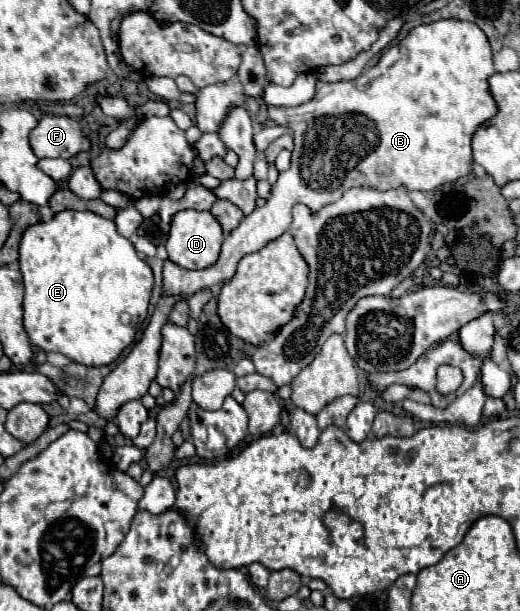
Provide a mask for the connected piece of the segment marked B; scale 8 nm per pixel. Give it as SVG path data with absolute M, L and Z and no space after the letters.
M436 20L430 24L420 24L412 28L406 36L406 44L396 44L388 48L376 66L366 70L362 76L350 82L316 82L316 94L310 102L296 108L268 108L268 116L292 132L294 150L292 164L286 172L280 172L278 182L274 184L270 198L262 208L256 208L246 216L240 226L226 236L218 260L204 270L184 270L170 260L164 260L164 294L158 304L158 310L152 314L150 324L146 326L142 340L132 348L132 352L104 378L104 384L96 396L98 416L110 420L116 416L118 408L130 400L140 400L158 370L158 350L160 350L160 328L168 320L172 304L180 298L186 298L202 288L212 284L224 284L236 272L236 266L242 256L264 248L268 242L284 234L292 222L292 206L302 202L312 212L320 210L324 204L338 200L346 190L354 186L366 188L398 188L406 186L408 190L434 190L446 182L454 182L472 172L472 148L470 138L474 130L496 114L496 104L488 92L488 78L494 74L492 50L486 34L472 22L462 20Z

